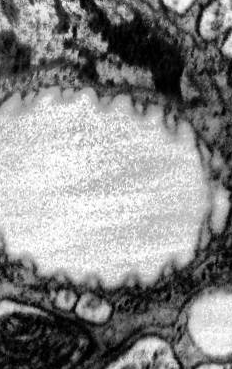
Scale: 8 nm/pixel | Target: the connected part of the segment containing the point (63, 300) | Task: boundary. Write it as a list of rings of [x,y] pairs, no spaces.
[[[61,287],[61,289],[57,291],[57,297],[55,297],[53,305],[55,305],[57,309],[61,309],[61,311],[71,311],[75,299],[77,299],[75,289],[71,289],[71,287]]]

